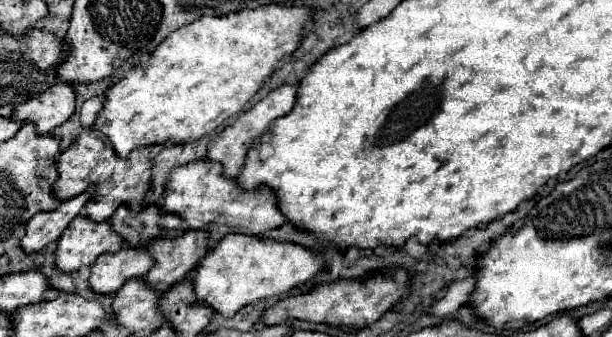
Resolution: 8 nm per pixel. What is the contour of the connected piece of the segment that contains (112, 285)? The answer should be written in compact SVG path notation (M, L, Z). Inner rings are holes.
M124 245L118 253L104 253L92 265L90 287L96 293L116 293L124 281L144 277L154 265L154 257L144 247Z

